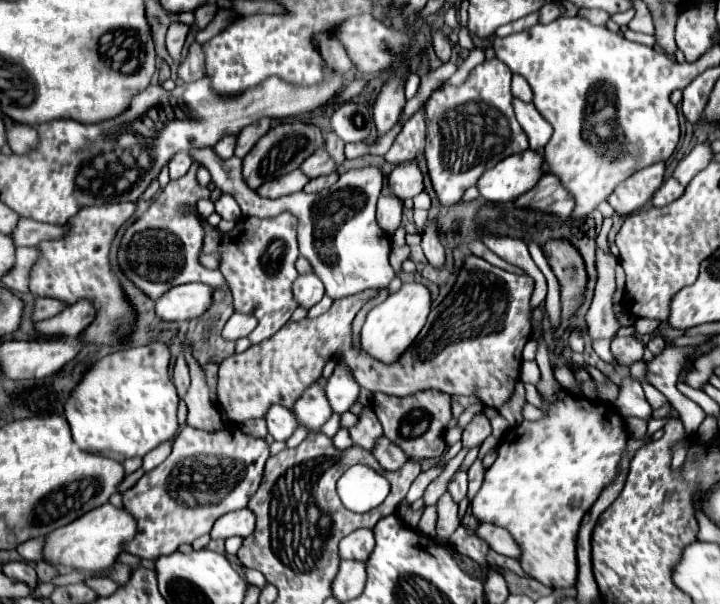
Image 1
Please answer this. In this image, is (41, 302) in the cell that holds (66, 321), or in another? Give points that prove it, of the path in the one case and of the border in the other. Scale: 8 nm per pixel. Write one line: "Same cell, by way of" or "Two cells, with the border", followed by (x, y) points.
Two cells, with the border (35, 322), (51, 319), (52, 317), (54, 317), (54, 315), (58, 315), (58, 313), (65, 311), (67, 306)

